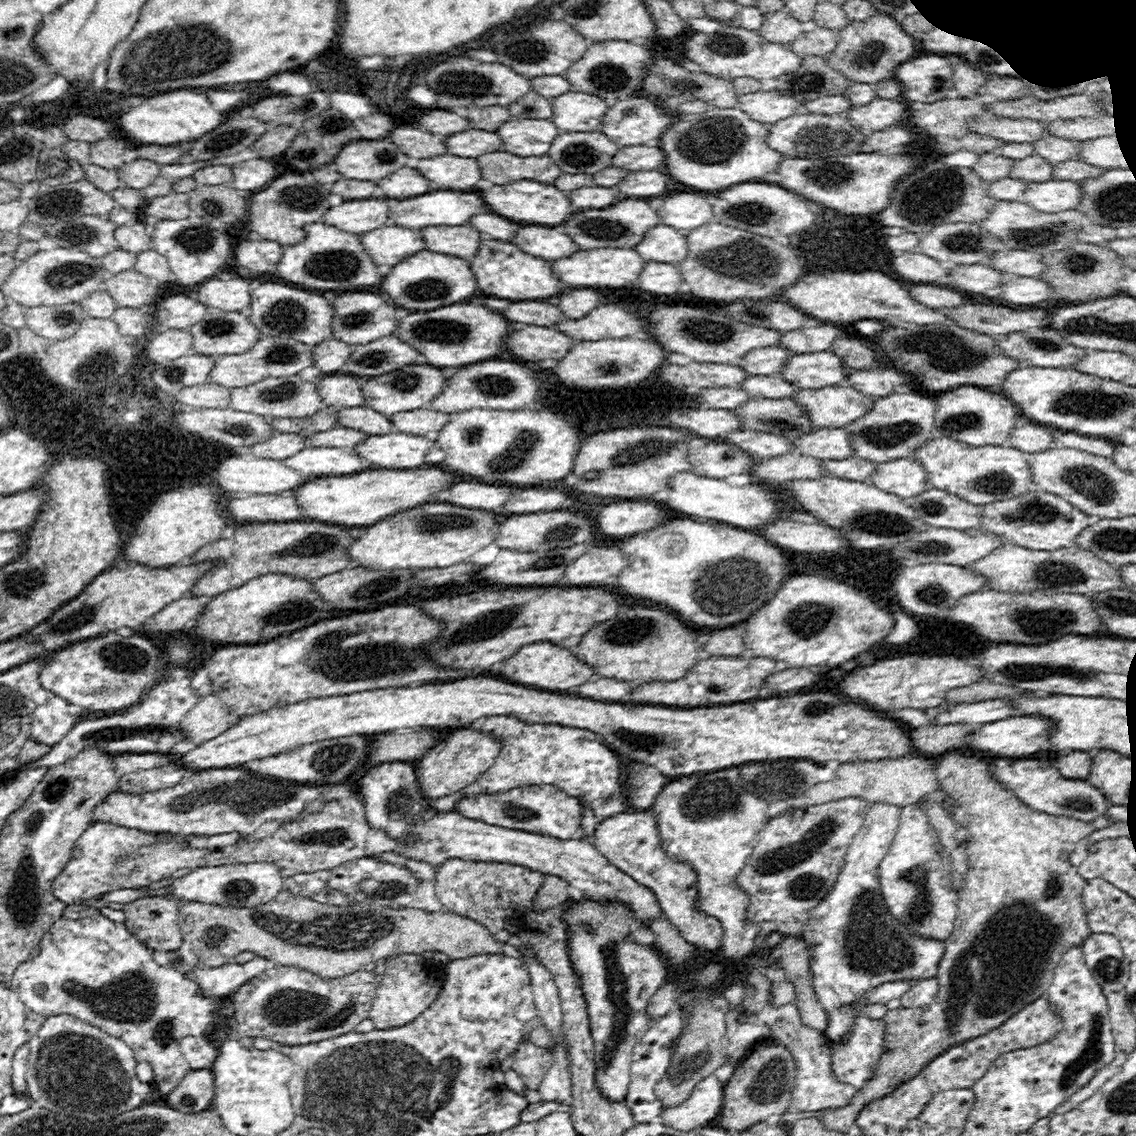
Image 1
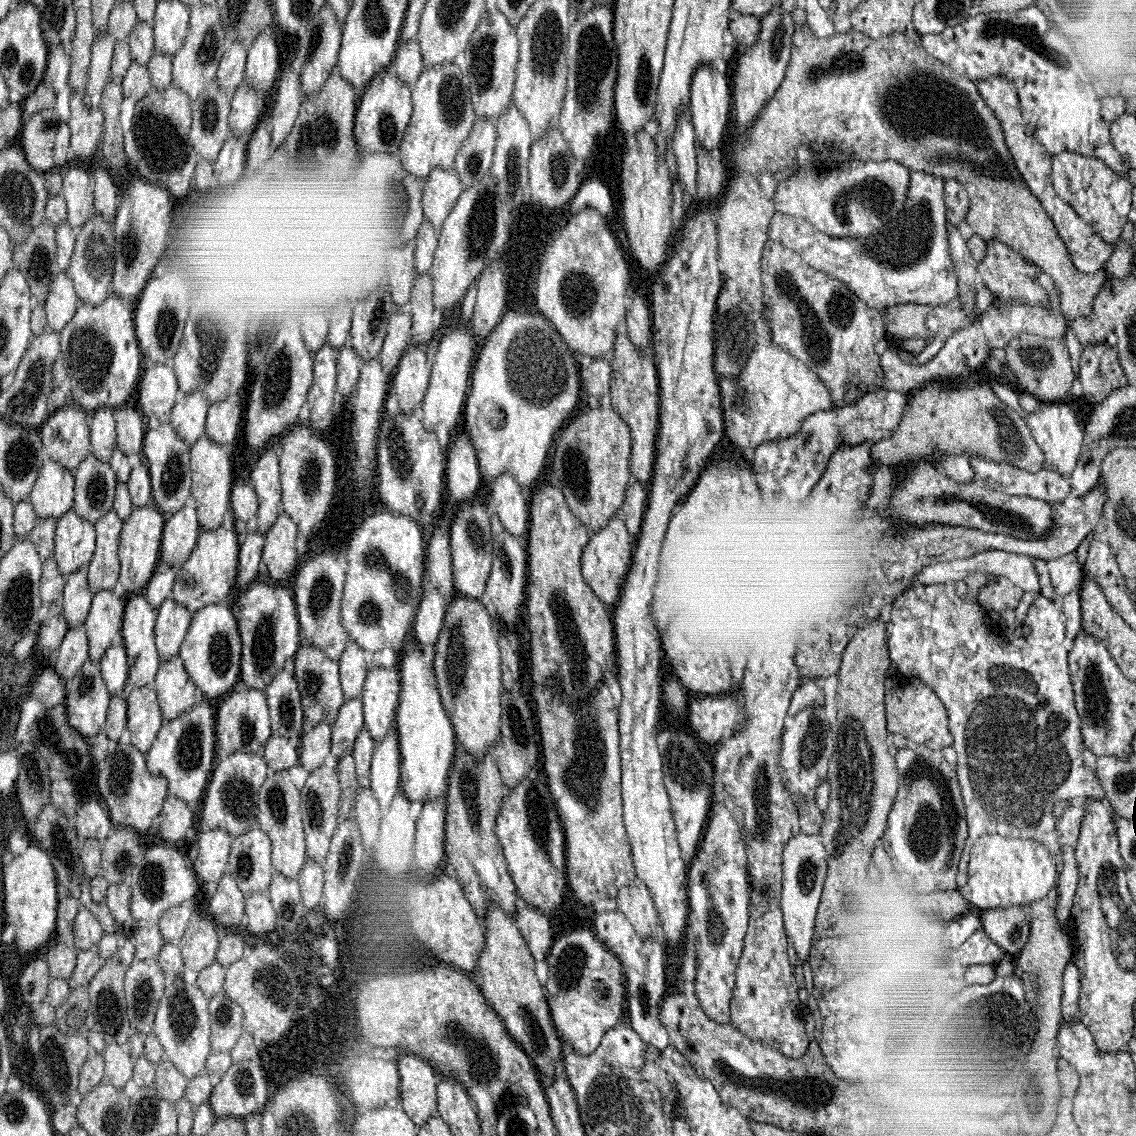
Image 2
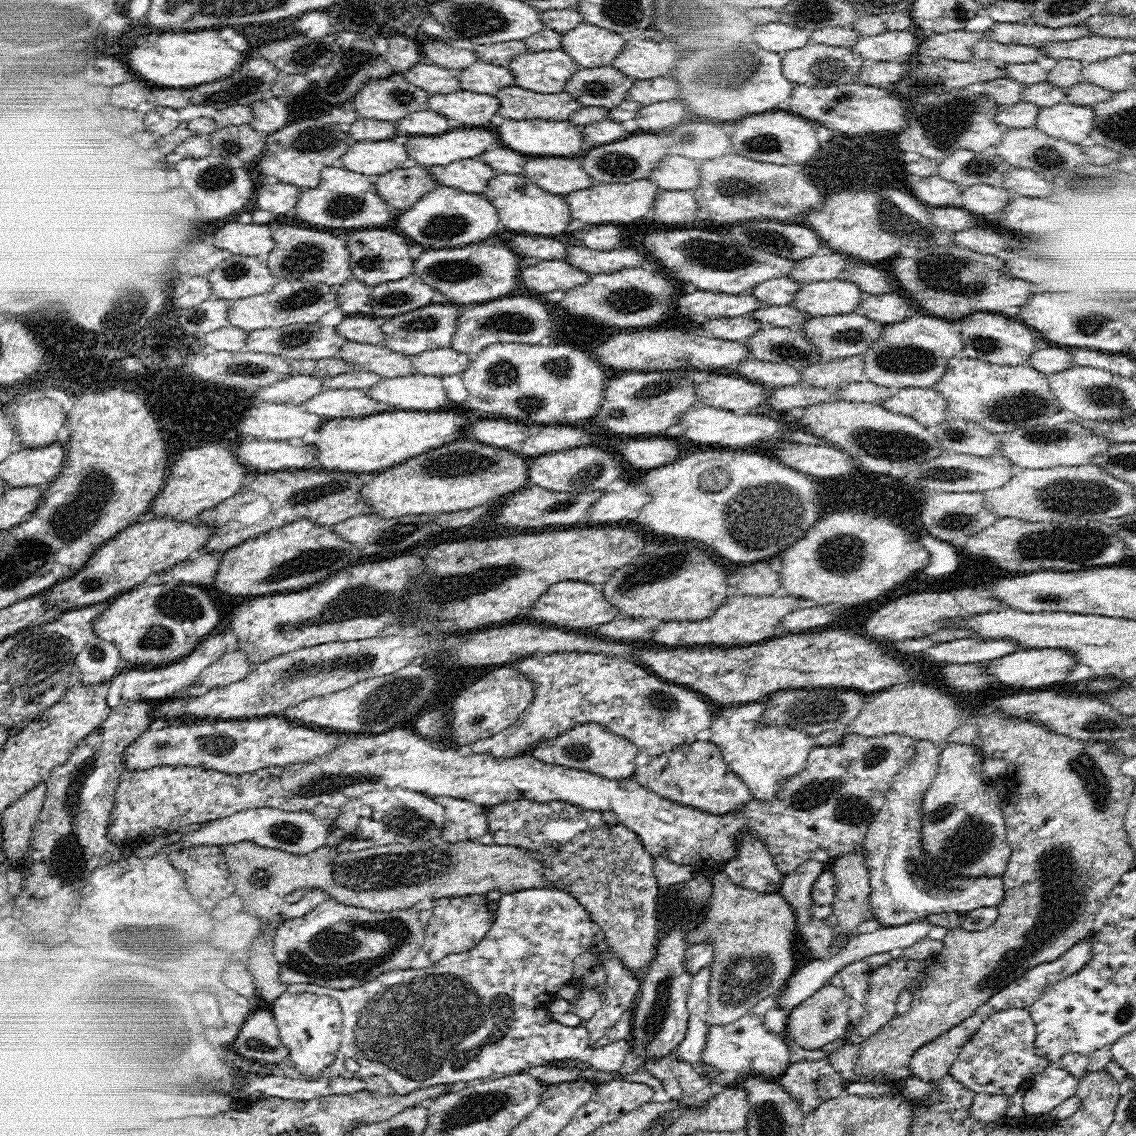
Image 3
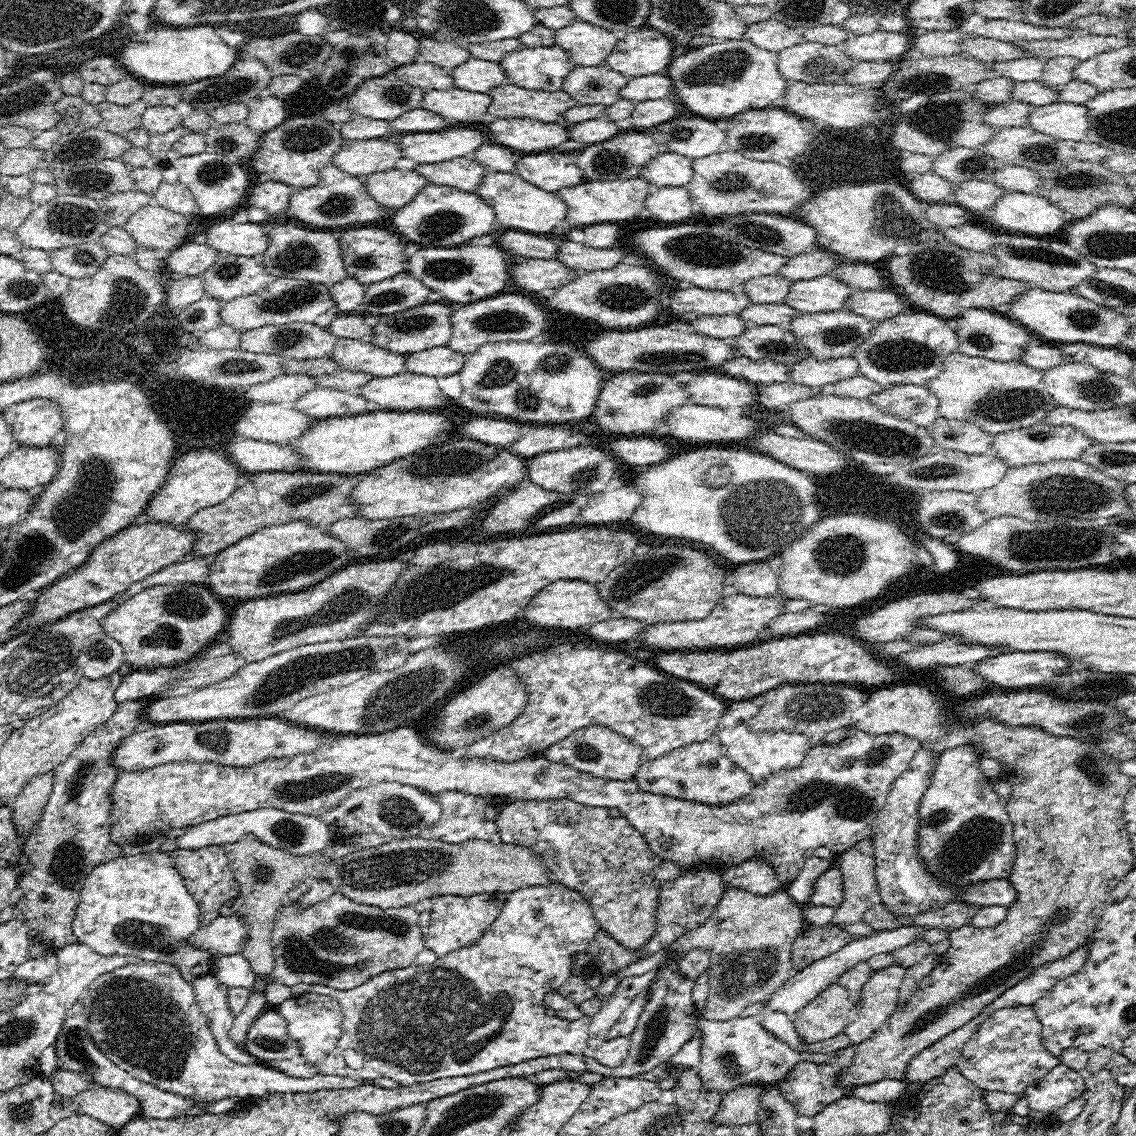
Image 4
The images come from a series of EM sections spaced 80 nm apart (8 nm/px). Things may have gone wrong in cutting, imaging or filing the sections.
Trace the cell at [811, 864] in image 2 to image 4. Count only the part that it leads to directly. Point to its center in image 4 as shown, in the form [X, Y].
[298, 835]

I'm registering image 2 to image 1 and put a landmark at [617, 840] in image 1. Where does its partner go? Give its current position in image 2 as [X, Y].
[784, 496]

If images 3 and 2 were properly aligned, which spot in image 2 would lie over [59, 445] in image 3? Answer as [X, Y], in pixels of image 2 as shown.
[400, 1064]

